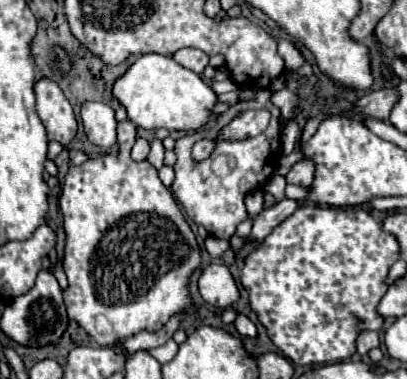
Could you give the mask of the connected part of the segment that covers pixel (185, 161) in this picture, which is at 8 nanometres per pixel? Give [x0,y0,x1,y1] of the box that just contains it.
[171,89,281,239]

